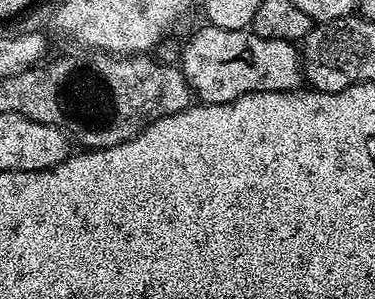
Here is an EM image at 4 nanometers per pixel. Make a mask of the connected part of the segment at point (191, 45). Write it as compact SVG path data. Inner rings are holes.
M204 24L187 41L183 49L181 68L185 79L191 84L192 94L200 102L208 105L229 103L246 93L260 93L261 91L281 91L290 93L298 90L304 84L301 53L292 42L265 39L261 35L252 33L250 28L237 31L225 31L221 27Z

